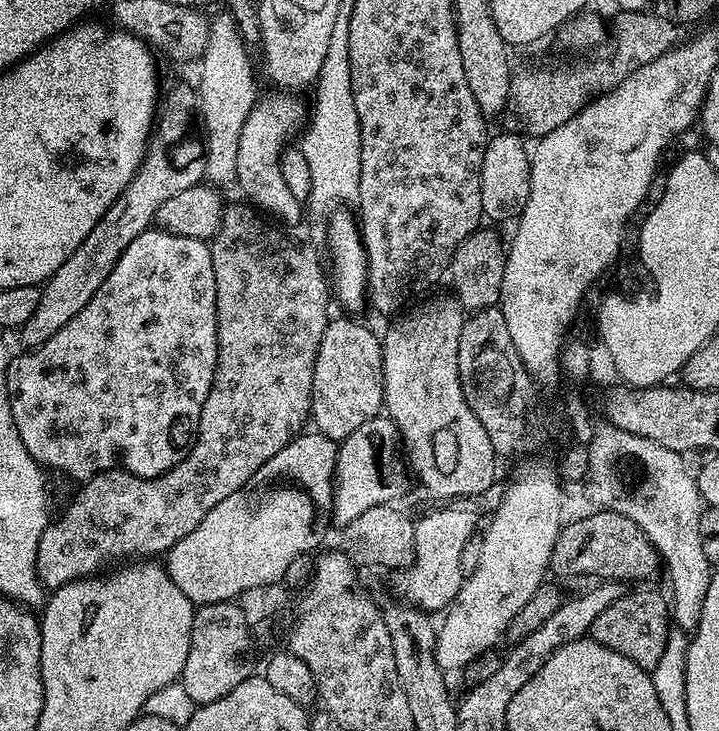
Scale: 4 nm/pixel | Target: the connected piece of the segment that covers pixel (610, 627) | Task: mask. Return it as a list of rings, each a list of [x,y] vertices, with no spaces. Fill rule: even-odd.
[[[628,590],[613,604],[606,606],[606,610],[598,614],[598,618],[594,618],[590,636],[602,646],[630,658],[630,662],[634,662],[639,668],[651,670],[658,666],[658,660],[666,649],[669,629],[670,604],[665,597],[663,600],[652,592]]]

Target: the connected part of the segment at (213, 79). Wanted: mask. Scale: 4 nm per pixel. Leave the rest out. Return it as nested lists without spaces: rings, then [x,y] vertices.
[[[221,10],[220,13],[211,15],[208,23],[207,46],[201,63],[205,64],[204,74],[198,83],[198,92],[202,97],[202,118],[204,121],[203,132],[205,134],[206,170],[205,179],[215,187],[223,188],[226,184],[232,184],[237,174],[238,139],[242,132],[242,125],[246,122],[246,116],[258,99],[256,92],[256,78],[252,68],[252,60],[248,54],[249,47],[244,43],[240,34],[240,28],[231,12]]]

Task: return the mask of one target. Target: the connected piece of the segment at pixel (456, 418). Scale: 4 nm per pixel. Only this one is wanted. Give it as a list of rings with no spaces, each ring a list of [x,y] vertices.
[[[436,296],[434,298],[427,297],[419,301],[412,310],[407,309],[400,315],[397,315],[395,320],[388,328],[386,334],[381,337],[382,356],[383,356],[383,378],[384,378],[384,408],[393,420],[401,435],[404,443],[404,454],[411,470],[411,473],[416,476],[421,486],[426,490],[427,494],[434,498],[458,498],[460,496],[476,496],[484,493],[494,482],[496,476],[496,463],[498,457],[496,451],[490,443],[490,438],[487,437],[486,430],[475,417],[474,412],[470,410],[469,404],[465,400],[464,388],[461,386],[460,376],[458,374],[458,341],[461,338],[461,326],[464,324],[464,310],[455,297]]]

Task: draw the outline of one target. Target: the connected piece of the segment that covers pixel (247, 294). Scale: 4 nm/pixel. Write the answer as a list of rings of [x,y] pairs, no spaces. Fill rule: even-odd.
[[[244,202],[239,203],[230,205],[228,209],[225,207],[219,213],[220,225],[217,226],[216,233],[212,235],[210,241],[212,261],[214,262],[214,282],[216,283],[218,362],[216,363],[214,382],[210,386],[210,394],[202,406],[202,418],[198,422],[196,441],[194,441],[192,448],[186,454],[186,458],[182,462],[178,462],[178,466],[166,470],[166,474],[156,476],[152,480],[143,480],[140,476],[130,474],[125,468],[118,467],[108,468],[105,472],[94,474],[90,479],[83,481],[82,486],[77,487],[80,489],[77,490],[76,497],[65,506],[64,513],[57,520],[55,517],[48,523],[42,538],[38,542],[36,579],[40,581],[45,589],[55,590],[75,580],[84,580],[88,576],[103,573],[113,567],[111,564],[115,560],[132,562],[137,558],[159,557],[156,556],[159,552],[160,555],[167,554],[179,540],[186,538],[186,534],[190,534],[190,530],[194,530],[194,526],[198,526],[198,522],[202,522],[202,518],[206,518],[206,514],[210,510],[214,510],[214,506],[218,506],[218,502],[230,498],[230,494],[234,494],[238,489],[244,488],[246,482],[250,482],[252,475],[262,466],[266,466],[266,462],[270,462],[270,458],[274,458],[274,454],[278,454],[278,450],[282,450],[282,446],[286,446],[305,427],[305,425],[303,426],[304,419],[306,422],[311,413],[311,388],[314,382],[315,358],[318,355],[318,346],[320,341],[322,341],[323,331],[326,330],[330,319],[330,313],[328,313],[330,280],[326,275],[325,265],[324,268],[320,265],[320,260],[316,257],[314,249],[307,248],[306,245],[299,244],[296,240],[291,240],[284,232],[279,232],[279,230],[284,230],[277,227],[275,223],[265,219],[255,207],[249,206]]]

